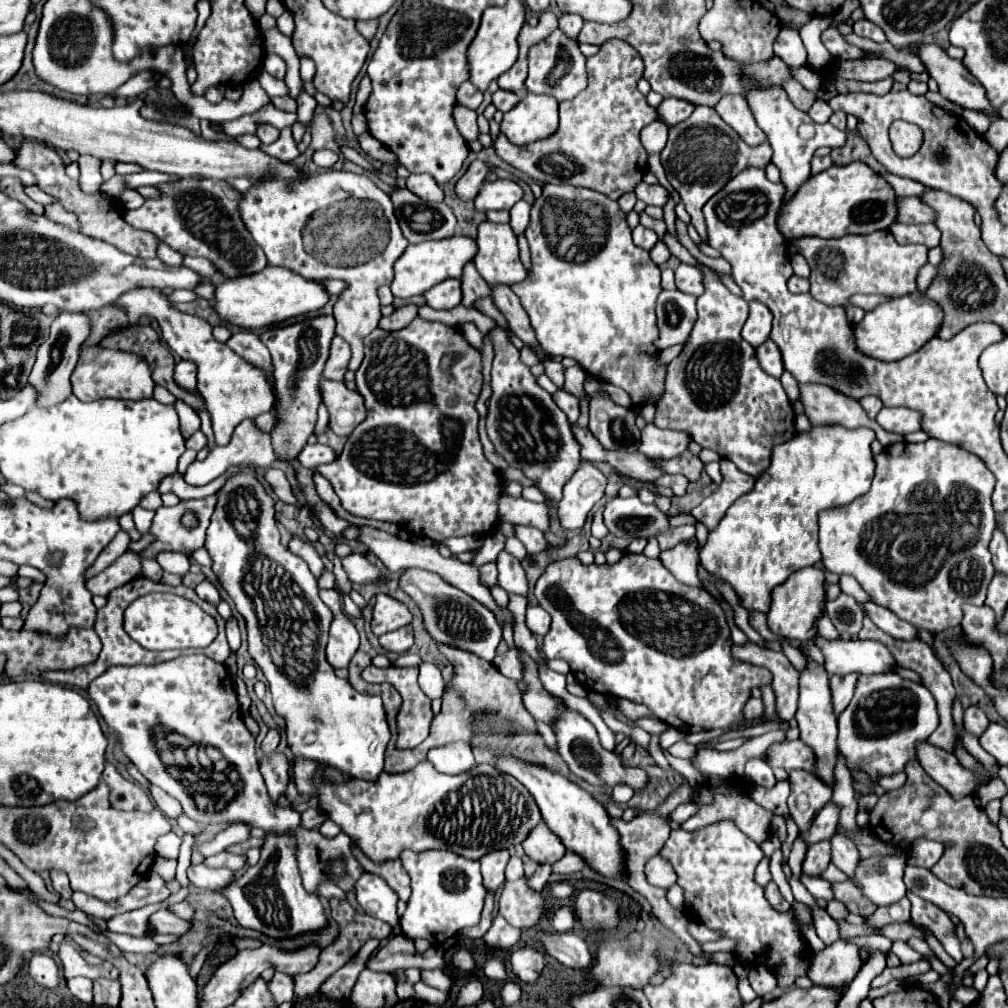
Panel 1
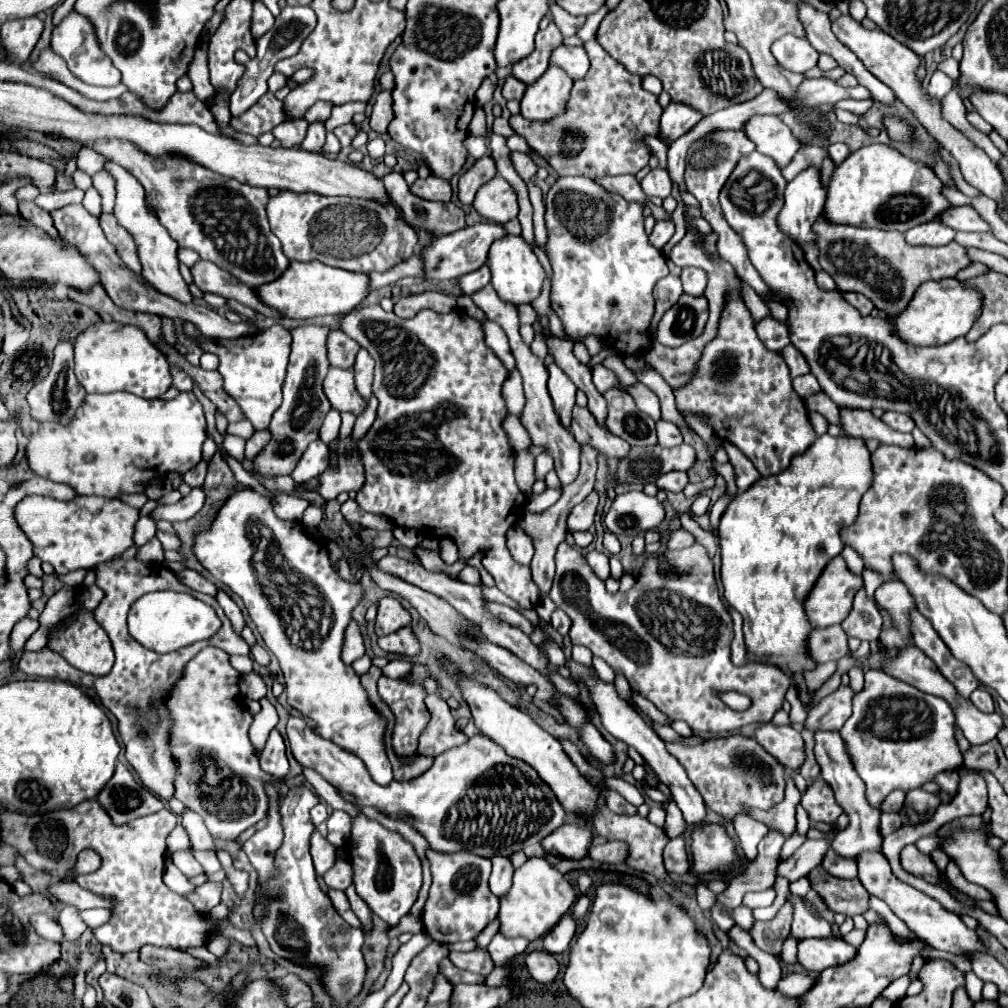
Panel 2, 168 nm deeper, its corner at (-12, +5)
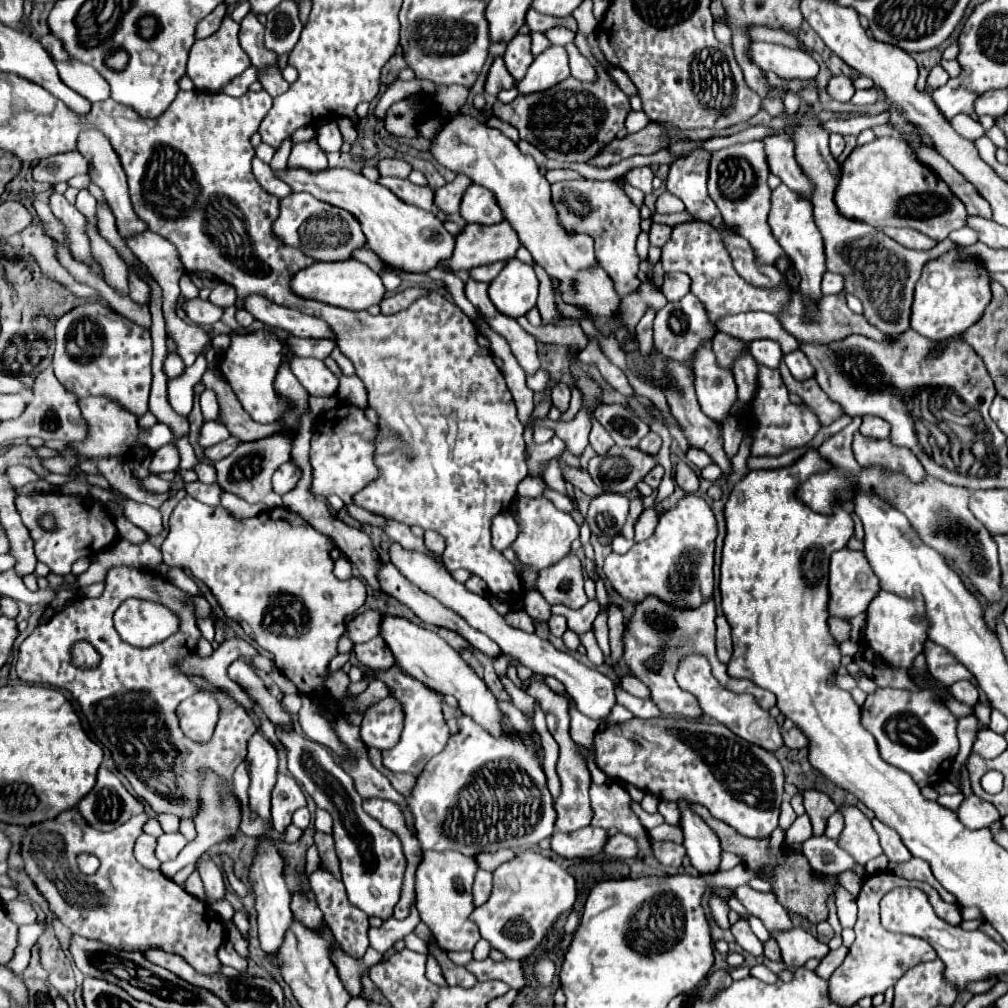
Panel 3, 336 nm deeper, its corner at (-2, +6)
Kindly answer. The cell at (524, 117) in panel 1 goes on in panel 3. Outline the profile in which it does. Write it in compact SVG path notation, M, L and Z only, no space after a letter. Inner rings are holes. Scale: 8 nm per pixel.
M552 46L534 58L526 76L518 82L518 94L528 96L540 90L548 90L570 76L566 50L562 46Z

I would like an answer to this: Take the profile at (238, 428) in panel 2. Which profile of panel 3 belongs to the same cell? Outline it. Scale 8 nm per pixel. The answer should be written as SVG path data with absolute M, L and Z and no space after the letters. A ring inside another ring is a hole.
M206 422L202 426L202 434L200 434L200 446L208 448L208 446L214 446L222 440L226 440L230 436L230 432L226 430L226 426L222 426L220 422Z

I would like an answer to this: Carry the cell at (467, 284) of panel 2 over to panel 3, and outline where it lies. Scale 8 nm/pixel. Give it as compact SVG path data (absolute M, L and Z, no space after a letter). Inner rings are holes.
M494 262L494 264L488 264L488 266L474 268L474 270L470 270L470 278L476 280L476 282L492 282L498 276L498 272L502 270L504 264L506 262Z

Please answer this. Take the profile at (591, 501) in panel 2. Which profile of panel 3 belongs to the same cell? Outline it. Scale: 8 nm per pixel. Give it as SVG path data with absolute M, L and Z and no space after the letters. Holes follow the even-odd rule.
M518 498L516 508L518 508L518 516L520 516L520 534L518 534L512 550L516 552L518 560L524 566L522 572L518 572L524 582L524 588L532 588L532 586L536 586L538 570L558 562L558 558L564 558L570 552L572 540L578 538L578 524L568 512L558 510L546 498Z

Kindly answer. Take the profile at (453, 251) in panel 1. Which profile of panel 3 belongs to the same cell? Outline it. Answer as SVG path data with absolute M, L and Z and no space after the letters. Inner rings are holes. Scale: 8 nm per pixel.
M506 220L492 226L466 224L464 230L456 234L456 248L452 256L440 266L452 272L472 270L478 266L512 258L518 246L518 234Z

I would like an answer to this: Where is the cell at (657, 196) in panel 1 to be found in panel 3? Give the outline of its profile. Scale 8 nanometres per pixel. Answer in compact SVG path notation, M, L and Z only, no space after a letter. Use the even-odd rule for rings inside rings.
M642 166L642 168L634 168L634 170L630 170L628 174L626 174L626 180L634 186L634 188L638 188L638 190L642 190L644 194L652 194L652 178L654 178L654 174L652 174L652 170L648 168L648 166Z

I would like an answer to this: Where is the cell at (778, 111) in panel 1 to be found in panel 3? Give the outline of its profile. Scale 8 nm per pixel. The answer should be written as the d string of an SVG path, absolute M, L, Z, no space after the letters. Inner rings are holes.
M780 184L776 190L772 190L772 208L768 214L768 224L772 228L774 238L784 248L784 252L790 256L792 266L800 272L802 282L800 290L806 298L806 304L814 304L820 298L820 280L826 272L824 266L824 254L822 254L822 236L818 234L818 228L814 226L812 218L812 206L802 194L796 194L794 190L788 190L784 184Z

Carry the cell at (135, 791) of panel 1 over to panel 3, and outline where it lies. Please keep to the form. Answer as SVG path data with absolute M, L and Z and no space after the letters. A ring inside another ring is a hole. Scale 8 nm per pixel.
M100 766L96 786L80 800L78 810L90 826L108 832L144 812L144 804L122 786L116 774Z

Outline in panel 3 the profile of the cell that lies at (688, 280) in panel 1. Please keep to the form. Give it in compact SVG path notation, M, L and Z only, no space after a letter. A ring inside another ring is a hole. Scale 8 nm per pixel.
M670 272L664 276L664 284L662 284L662 294L666 296L666 300L680 300L690 292L690 278L688 274L682 272Z

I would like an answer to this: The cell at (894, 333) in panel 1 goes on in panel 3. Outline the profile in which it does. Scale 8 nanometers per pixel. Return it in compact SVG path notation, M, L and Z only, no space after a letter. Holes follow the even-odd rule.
M948 252L938 260L930 260L914 290L910 328L934 342L948 340L968 330L982 316L990 302L990 276L976 260L962 260L958 252Z

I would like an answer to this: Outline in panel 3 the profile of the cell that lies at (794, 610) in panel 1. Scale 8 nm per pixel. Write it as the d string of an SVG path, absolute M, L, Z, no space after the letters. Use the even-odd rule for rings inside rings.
M838 550L830 558L830 580L828 580L828 614L838 616L838 618L854 618L856 614L864 612L874 598L874 594L880 590L878 578L868 566L868 560L864 552L852 552L852 550Z

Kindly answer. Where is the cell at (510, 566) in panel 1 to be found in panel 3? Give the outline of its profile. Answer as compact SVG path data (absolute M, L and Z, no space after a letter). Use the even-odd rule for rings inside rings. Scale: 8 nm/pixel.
M504 510L504 514L498 514L492 522L492 546L502 552L510 548L516 538L518 538L518 524L510 516L510 512Z

